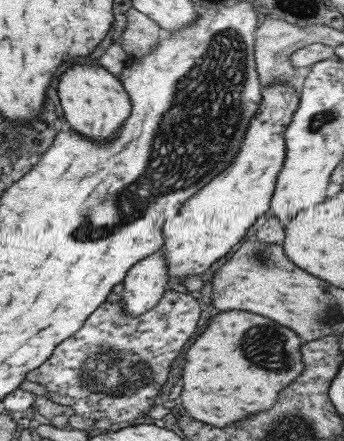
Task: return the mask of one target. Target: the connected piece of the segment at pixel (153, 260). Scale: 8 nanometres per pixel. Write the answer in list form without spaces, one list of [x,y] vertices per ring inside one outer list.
[[[163,248],[156,250],[152,254],[148,254],[146,258],[143,258],[140,262],[134,262],[134,266],[130,266],[130,270],[124,274],[122,279],[122,287],[124,287],[121,292],[122,299],[120,302],[126,310],[125,314],[130,317],[138,317],[145,314],[146,311],[151,310],[153,306],[156,306],[158,300],[164,295],[166,288],[168,287],[168,272],[166,270],[166,260],[164,260]]]

